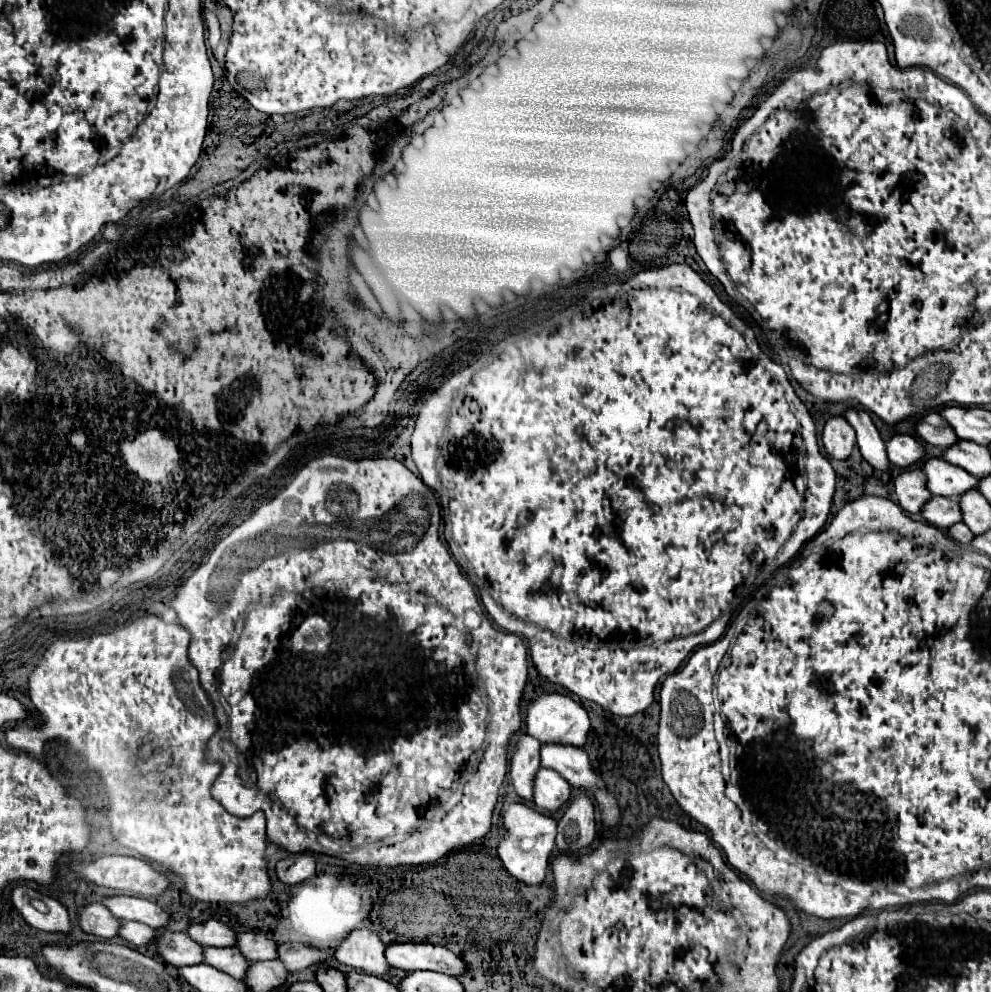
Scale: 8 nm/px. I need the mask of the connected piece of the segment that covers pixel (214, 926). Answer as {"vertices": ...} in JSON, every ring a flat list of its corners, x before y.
{"vertices":[[220,920,194,924,188,928,188,934,202,946,236,946,236,932]]}

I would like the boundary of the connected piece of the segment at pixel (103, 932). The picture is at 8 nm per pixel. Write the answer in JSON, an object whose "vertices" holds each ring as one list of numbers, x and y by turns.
{"vertices":[[90,904,84,906,80,916,78,916,78,924,84,932,94,934,102,940,112,940,118,936,120,932,120,918,114,918,110,914,110,910,104,904]]}

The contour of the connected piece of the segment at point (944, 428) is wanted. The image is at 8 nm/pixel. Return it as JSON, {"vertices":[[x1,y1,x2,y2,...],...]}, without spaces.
{"vertices":[[932,412,932,414,928,414,922,422,918,422,916,432,918,432,918,436,920,436,926,444,938,446,938,448,942,448,942,450,958,442,956,432,952,430,952,426,950,426,938,412]]}

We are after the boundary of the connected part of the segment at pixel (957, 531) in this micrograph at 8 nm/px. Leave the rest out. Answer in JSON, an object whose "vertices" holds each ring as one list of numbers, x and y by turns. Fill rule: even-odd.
{"vertices":[[964,522,954,524,954,526,948,530,948,534,950,534,956,542,962,542,962,544,970,544,972,538,974,538,974,534,968,530,968,526,966,526]]}

